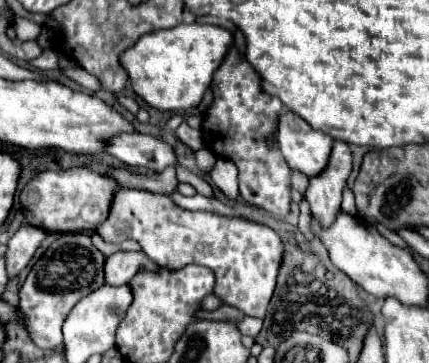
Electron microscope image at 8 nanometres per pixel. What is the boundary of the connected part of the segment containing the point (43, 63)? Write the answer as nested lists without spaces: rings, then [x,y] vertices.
[[[45,49],[37,59],[31,59],[29,65],[35,67],[35,69],[39,69],[39,71],[53,71],[53,69],[59,69],[59,65],[57,65],[57,55],[55,55],[51,49]]]

